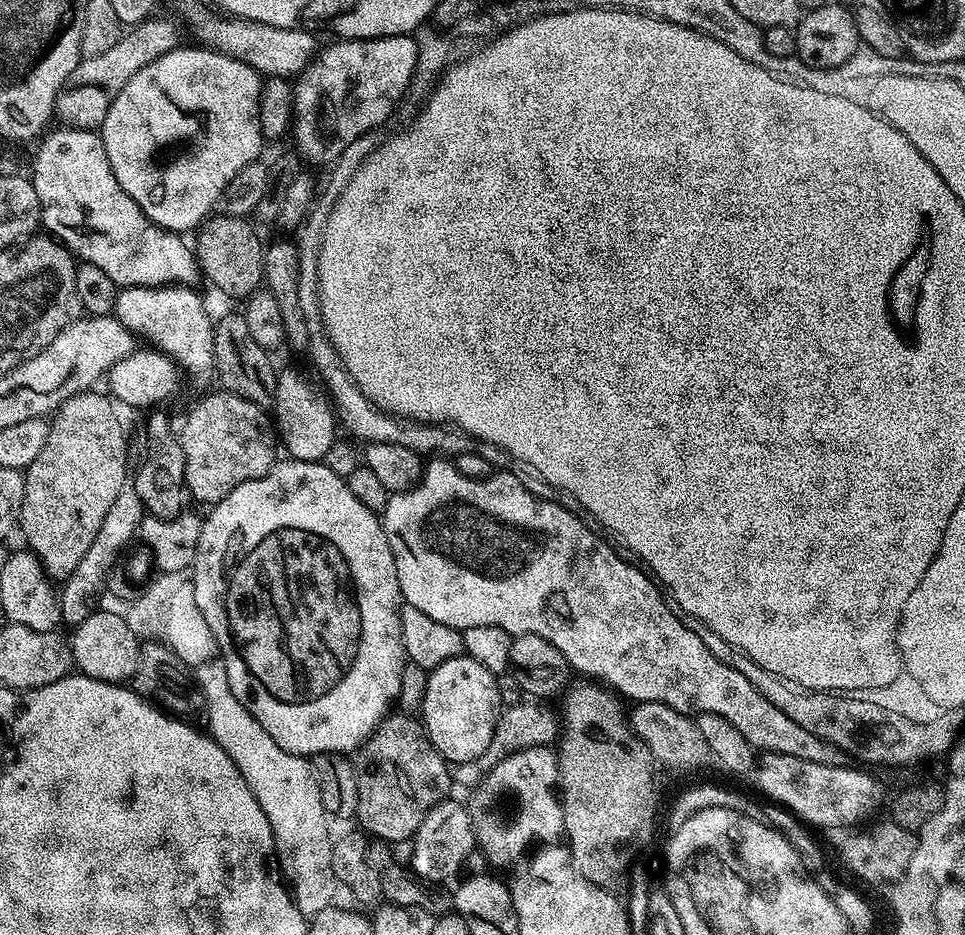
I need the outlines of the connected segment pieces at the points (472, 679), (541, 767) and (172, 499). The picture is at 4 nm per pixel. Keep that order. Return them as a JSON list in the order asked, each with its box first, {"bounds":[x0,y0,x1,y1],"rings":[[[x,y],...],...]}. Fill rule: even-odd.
[{"bounds":[422,655,502,765],"rings":[[[466,655],[450,658],[450,662],[442,662],[442,666],[429,671],[422,723],[430,742],[449,765],[470,762],[490,746],[496,719],[502,711],[500,688],[496,684],[499,684],[497,677],[486,666]]]},{"bounds":[466,746,559,868],"rings":[[[548,746],[515,752],[485,771],[484,777],[471,789],[469,796],[472,797],[466,800],[466,804],[472,816],[472,829],[479,851],[486,857],[489,865],[497,864],[504,868],[507,864],[514,863],[524,851],[533,847],[534,842],[528,836],[536,840],[532,835],[532,828],[512,828],[512,832],[508,832],[507,826],[504,828],[504,836],[496,836],[496,817],[502,815],[512,818],[518,811],[528,812],[528,808],[540,808],[540,804],[528,804],[528,800],[536,800],[536,796],[532,796],[528,788],[544,788],[544,784],[556,788],[559,779],[556,754]]]},{"bounds":[132,408,192,520],"rings":[[[158,408],[147,415],[144,458],[137,474],[135,471],[132,487],[134,486],[139,499],[137,501],[149,515],[160,520],[172,520],[189,509],[192,499],[185,481],[185,454],[180,439],[170,424],[169,416],[162,411],[164,410]]]}]

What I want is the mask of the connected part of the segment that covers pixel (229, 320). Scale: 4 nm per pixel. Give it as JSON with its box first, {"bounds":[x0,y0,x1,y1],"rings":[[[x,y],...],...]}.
{"bounds":[212,315,278,410],"rings":[[[243,315],[224,316],[215,321],[212,329],[214,334],[214,372],[220,375],[219,387],[225,392],[233,392],[247,402],[256,403],[258,407],[265,410],[273,407],[276,394],[278,374],[272,369],[273,357],[250,334],[246,327]]]}

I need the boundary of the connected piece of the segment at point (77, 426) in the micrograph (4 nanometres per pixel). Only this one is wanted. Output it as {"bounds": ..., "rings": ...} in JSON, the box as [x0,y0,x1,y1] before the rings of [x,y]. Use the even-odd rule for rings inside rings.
{"bounds":[18,390,130,582],"rings":[[[100,390],[79,392],[60,404],[48,425],[46,444],[38,458],[23,469],[24,497],[18,532],[20,528],[28,543],[25,545],[56,582],[74,574],[94,543],[102,518],[121,499],[120,491],[130,480],[128,436],[116,413],[117,405],[111,395],[96,391]]]}

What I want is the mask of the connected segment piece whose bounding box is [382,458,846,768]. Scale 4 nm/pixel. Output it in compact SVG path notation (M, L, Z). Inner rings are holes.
M448 458L429 459L425 463L424 475L420 477L420 483L415 484L408 492L391 493L386 502L386 510L382 513L384 533L390 542L390 550L394 554L394 566L398 574L398 586L404 604L422 610L422 614L430 614L430 618L434 618L434 622L443 622L451 628L463 630L470 626L494 626L497 624L512 637L521 636L527 632L538 634L542 638L546 638L546 642L550 642L554 646L558 646L558 650L562 650L569 669L576 671L577 668L578 671L585 672L588 675L585 677L608 685L623 697L629 696L632 702L653 700L654 702L662 702L679 712L689 714L713 712L726 718L726 722L731 722L742 733L742 738L746 738L746 742L750 742L750 746L754 750L777 752L780 756L789 756L790 758L802 758L806 762L818 762L818 766L845 767L846 753L838 746L834 746L834 742L826 742L826 738L818 738L818 734L810 734L810 730L798 726L798 722L794 722L794 718L790 718L785 712L778 710L778 706L774 706L774 702L767 700L759 689L746 678L742 678L742 674L738 674L738 670L734 670L726 662L714 658L714 654L710 654L710 650L706 650L702 638L698 638L698 634L694 634L694 630L685 626L683 619L674 611L673 605L667 599L664 601L660 597L661 589L658 587L657 581L643 567L631 568L603 540L605 537L595 527L592 527L593 529L587 528L570 509L563 508L562 505L555 504L552 500L543 500L542 497L535 496L515 476L515 471L500 470L495 474L488 474L492 476L486 477L485 480L471 480L470 477L463 476L452 464L455 463Z

